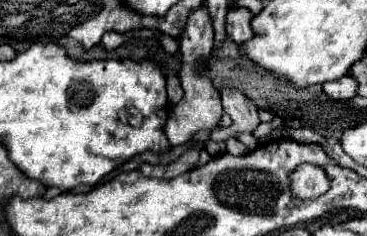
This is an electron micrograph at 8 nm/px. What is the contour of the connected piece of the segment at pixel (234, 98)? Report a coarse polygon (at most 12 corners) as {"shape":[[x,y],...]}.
{"shape":[[222,90],[224,112],[234,122],[208,141],[224,142],[260,124],[256,106],[240,90]]}

